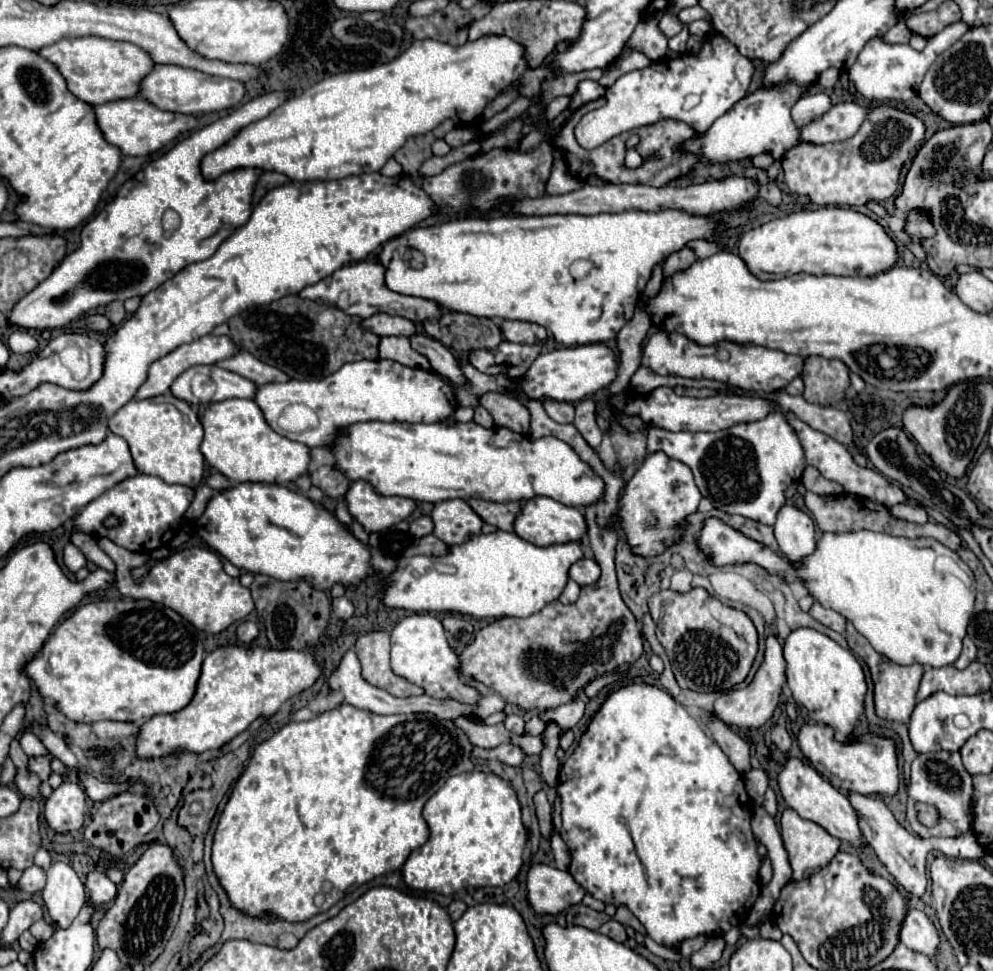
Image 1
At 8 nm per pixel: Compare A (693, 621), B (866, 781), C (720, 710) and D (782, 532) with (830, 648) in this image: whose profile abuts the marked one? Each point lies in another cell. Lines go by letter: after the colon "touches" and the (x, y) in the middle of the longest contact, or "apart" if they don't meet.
A: apart
B: touches (832, 730)
C: touches (785, 664)
D: apart

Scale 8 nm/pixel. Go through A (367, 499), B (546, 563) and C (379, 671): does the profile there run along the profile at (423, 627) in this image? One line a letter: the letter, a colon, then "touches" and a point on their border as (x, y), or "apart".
A: apart
B: touches (423, 612)
C: touches (397, 674)

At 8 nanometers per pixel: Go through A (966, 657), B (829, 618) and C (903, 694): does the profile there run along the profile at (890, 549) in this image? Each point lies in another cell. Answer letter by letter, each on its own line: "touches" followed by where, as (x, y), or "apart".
A: touches (961, 649)
B: touches (832, 610)
C: touches (879, 652)

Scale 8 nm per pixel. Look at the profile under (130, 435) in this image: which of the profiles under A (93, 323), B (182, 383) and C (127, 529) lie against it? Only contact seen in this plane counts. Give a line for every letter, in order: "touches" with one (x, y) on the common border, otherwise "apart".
A: apart
B: touches (180, 398)
C: touches (167, 482)

